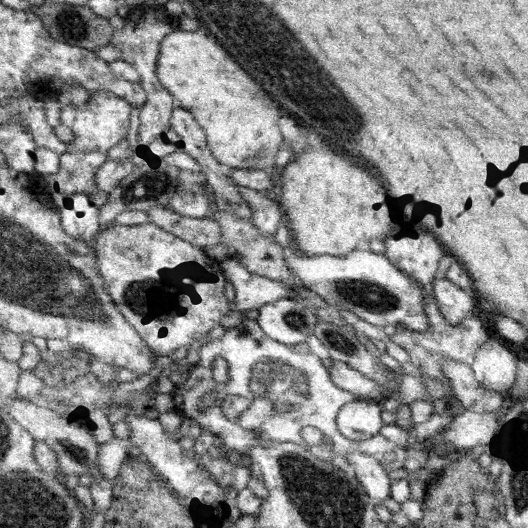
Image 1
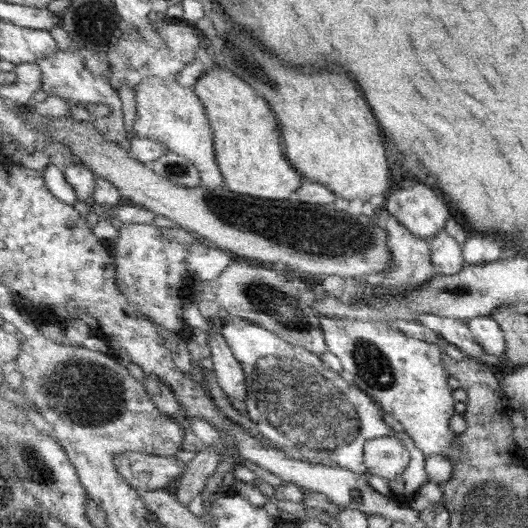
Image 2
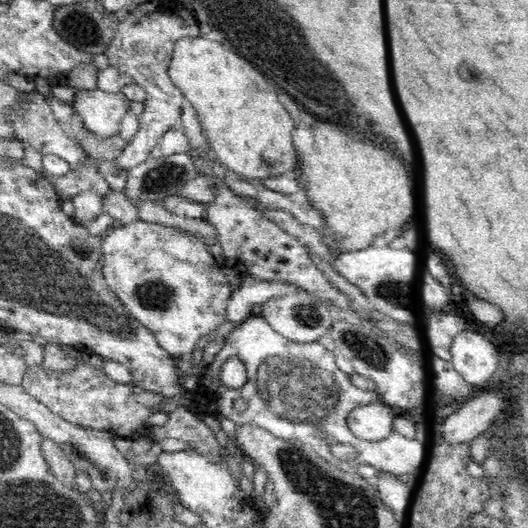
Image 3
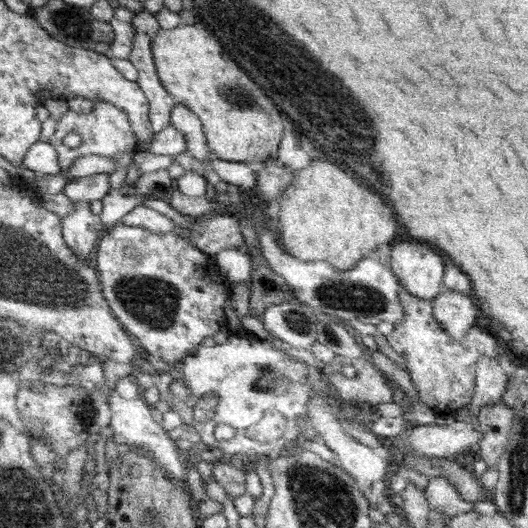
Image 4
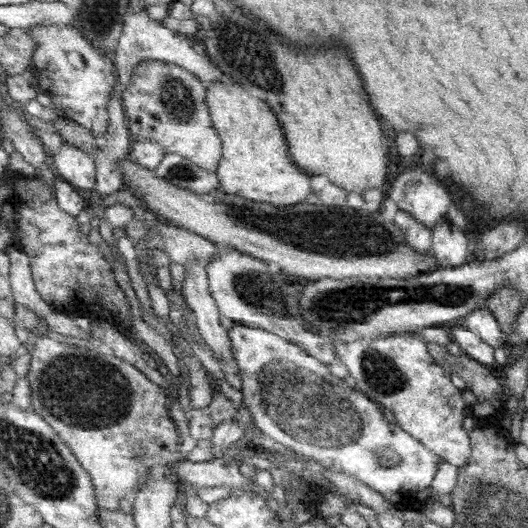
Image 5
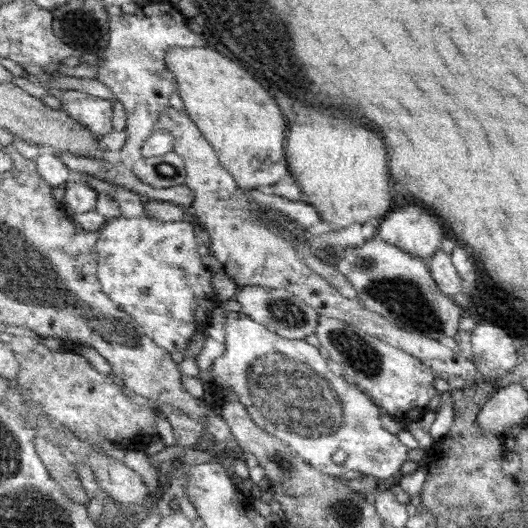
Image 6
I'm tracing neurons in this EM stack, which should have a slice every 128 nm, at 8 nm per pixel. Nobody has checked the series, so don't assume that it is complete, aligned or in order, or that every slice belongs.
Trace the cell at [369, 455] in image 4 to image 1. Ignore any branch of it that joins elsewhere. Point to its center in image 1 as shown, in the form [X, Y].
[370, 471]

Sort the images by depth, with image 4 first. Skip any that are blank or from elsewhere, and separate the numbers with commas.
4, 1, 3, 6, 2, 5

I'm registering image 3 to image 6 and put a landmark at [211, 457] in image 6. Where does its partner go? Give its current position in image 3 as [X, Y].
[218, 457]

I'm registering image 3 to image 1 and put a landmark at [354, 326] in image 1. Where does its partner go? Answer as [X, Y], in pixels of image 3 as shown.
[371, 326]

